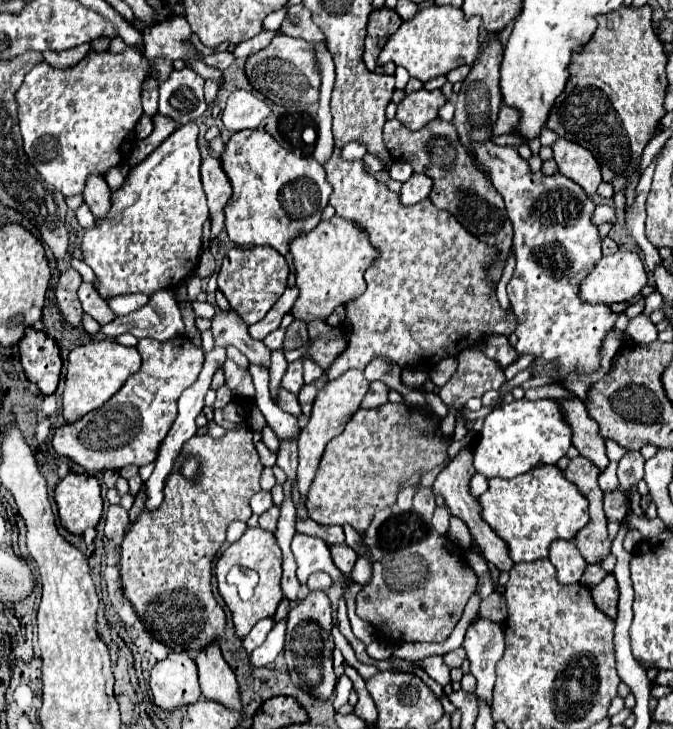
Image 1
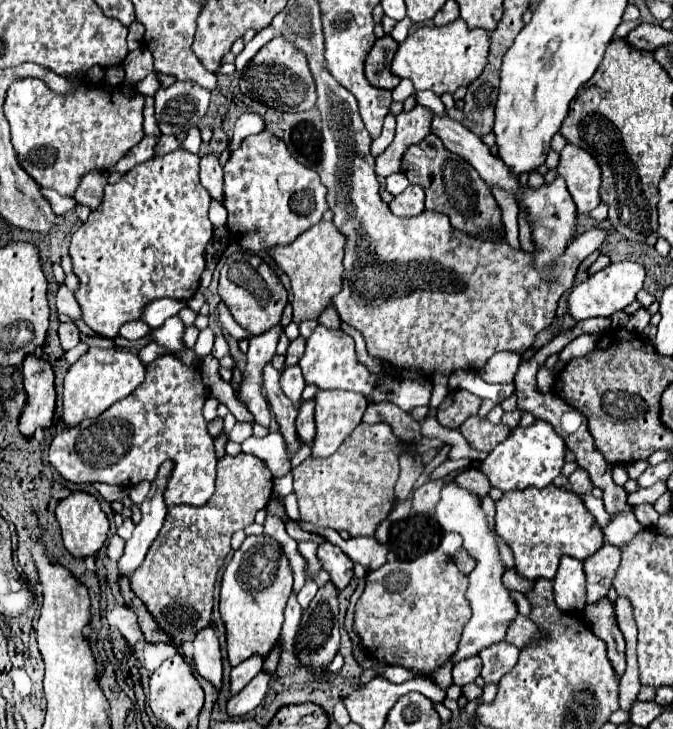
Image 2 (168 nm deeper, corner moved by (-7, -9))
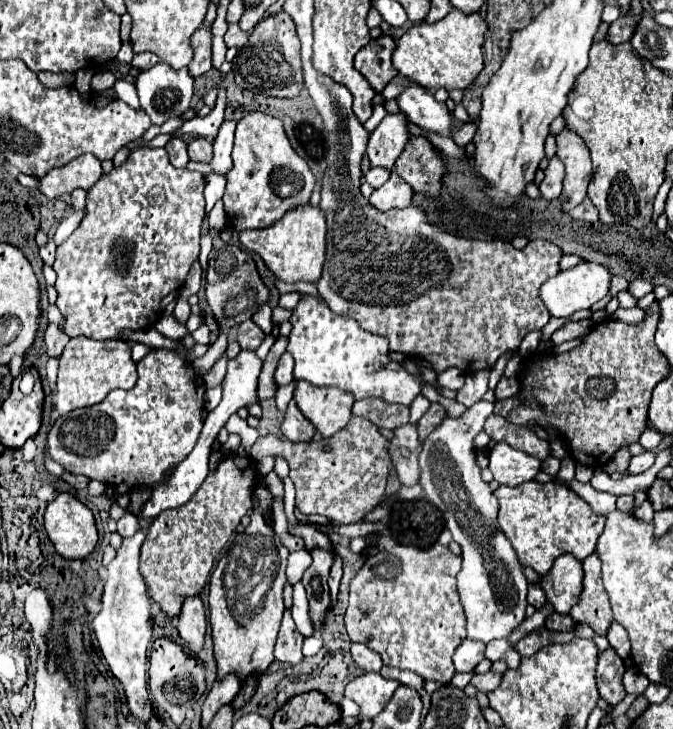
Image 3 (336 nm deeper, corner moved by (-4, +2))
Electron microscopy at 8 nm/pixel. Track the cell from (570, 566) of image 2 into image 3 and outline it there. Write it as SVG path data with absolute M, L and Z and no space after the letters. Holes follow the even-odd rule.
M560 555L542 577L542 589L558 613L568 613L582 593L582 563L574 555Z

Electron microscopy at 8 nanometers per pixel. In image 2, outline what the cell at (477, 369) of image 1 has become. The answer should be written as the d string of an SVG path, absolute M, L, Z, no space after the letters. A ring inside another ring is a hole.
M451 392L437 408L437 420L445 428L459 428L465 418L477 414L481 398L469 396L469 392Z

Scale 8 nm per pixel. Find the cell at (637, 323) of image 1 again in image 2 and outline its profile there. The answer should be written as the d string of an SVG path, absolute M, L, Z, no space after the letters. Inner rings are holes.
M639 308L635 314L631 314L631 318L627 322L627 330L635 332L635 334L641 334L643 328L649 324L649 318L651 318L649 310L647 308Z

